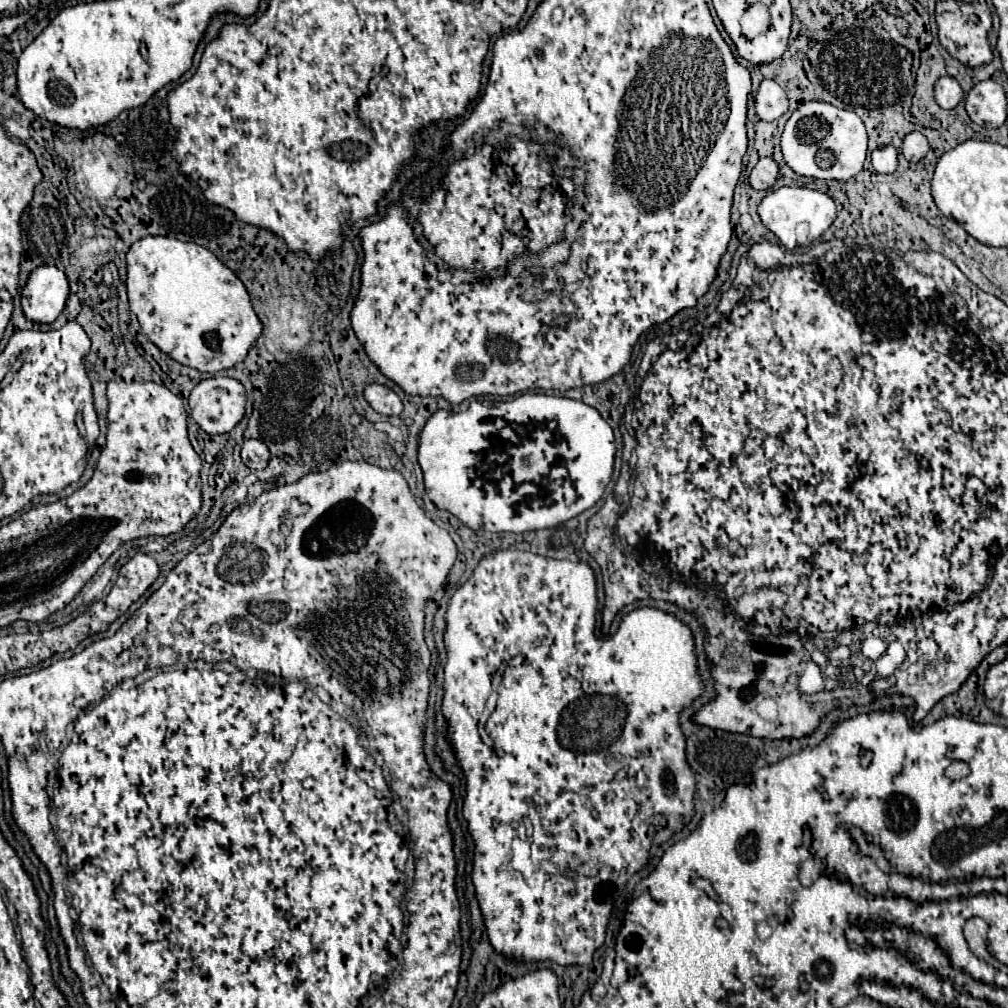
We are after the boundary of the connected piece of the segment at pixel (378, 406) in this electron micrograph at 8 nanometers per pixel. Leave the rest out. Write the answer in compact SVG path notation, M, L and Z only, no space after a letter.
M367 385L365 389L365 399L369 401L369 405L381 413L381 415L399 415L401 413L401 399L387 387L383 385Z

